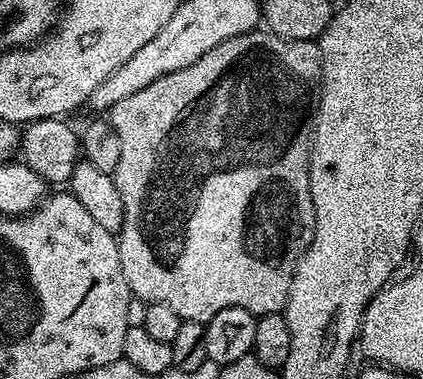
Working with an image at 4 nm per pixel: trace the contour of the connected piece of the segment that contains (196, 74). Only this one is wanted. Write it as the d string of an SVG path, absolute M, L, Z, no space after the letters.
M254 32L252 34L244 34L243 36L235 36L223 40L223 44L219 44L215 48L211 48L211 52L207 52L203 56L199 56L199 60L195 60L193 64L187 64L187 68L179 68L170 74L163 74L156 78L151 84L147 84L145 88L127 96L123 100L114 102L107 110L107 121L112 127L113 133L117 135L119 142L119 162L114 168L113 183L119 188L119 196L123 200L123 224L119 233L116 235L117 247L119 248L119 260L123 268L123 276L129 285L130 295L134 299L142 298L142 303L158 302L159 304L167 304L167 308L173 311L184 321L187 322L203 322L209 323L212 318L219 312L223 312L223 308L231 308L238 306L244 310L249 310L254 316L263 314L279 314L282 313L289 299L291 292L291 284L293 283L293 273L297 271L297 261L303 256L303 252L311 244L313 233L315 232L315 208L311 200L311 180L309 179L309 156L311 153L311 139L315 133L315 103L319 98L321 88L321 47L316 41L304 42L303 40L291 40L290 38L280 38L279 35L272 32Z

